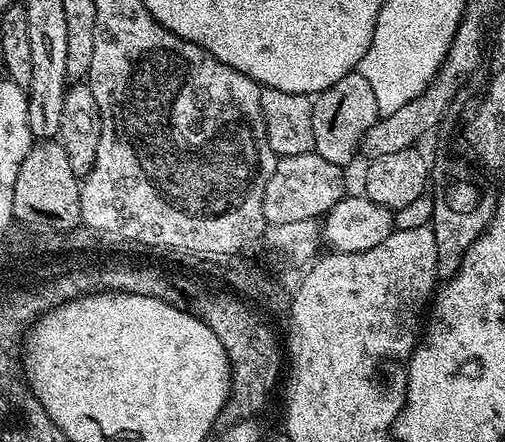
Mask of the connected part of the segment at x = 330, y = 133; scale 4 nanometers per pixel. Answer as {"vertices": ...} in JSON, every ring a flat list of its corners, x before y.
{"vertices":[[359,72,342,76,338,84,330,84,330,88,315,95,312,111,314,112,314,153,322,156,322,160,330,160,330,164,338,164,341,168,347,167,347,162,358,154,361,140,366,136,368,129,375,124,376,119,381,117,378,100,374,100,370,83,367,82,366,76,362,76]]}

